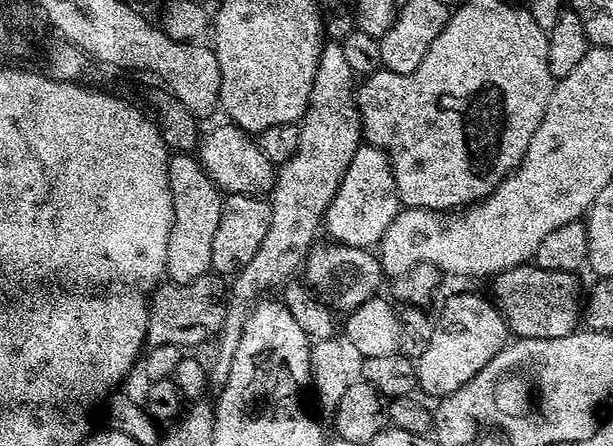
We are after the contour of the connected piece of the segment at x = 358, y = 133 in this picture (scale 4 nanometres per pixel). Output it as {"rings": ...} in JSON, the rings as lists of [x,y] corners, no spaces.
{"rings":[[[327,41],[323,45],[318,57],[316,76],[312,80],[312,92],[310,103],[306,105],[306,113],[300,119],[298,127],[300,132],[300,144],[292,156],[290,162],[277,167],[274,175],[274,185],[268,194],[270,203],[270,223],[268,224],[268,236],[264,236],[264,244],[256,248],[256,256],[244,264],[236,277],[229,283],[228,305],[226,307],[225,329],[233,332],[241,331],[247,317],[256,303],[263,297],[265,290],[273,286],[281,287],[287,280],[293,279],[294,274],[303,269],[307,253],[314,246],[323,225],[328,204],[336,196],[336,188],[344,180],[344,172],[348,172],[348,164],[352,164],[352,156],[356,156],[359,146],[363,145],[362,116],[358,113],[358,99],[356,97],[356,78],[352,68],[348,68],[348,59],[344,56],[344,48],[341,41]]]}

